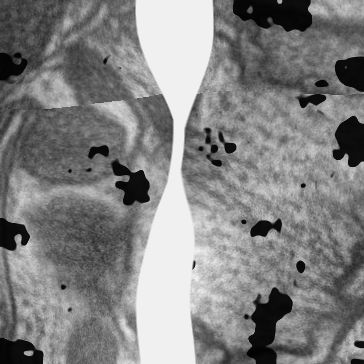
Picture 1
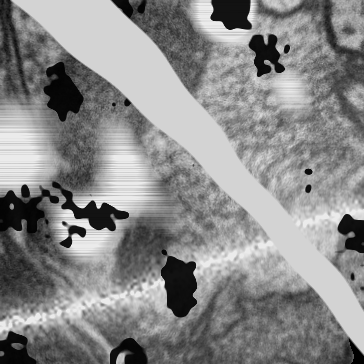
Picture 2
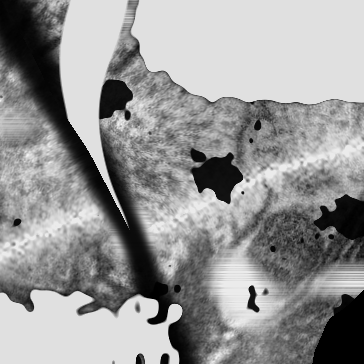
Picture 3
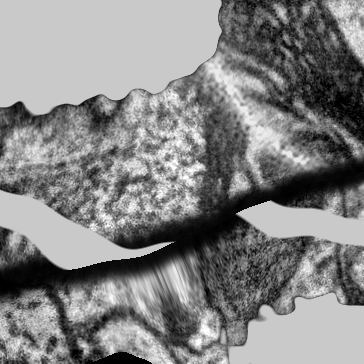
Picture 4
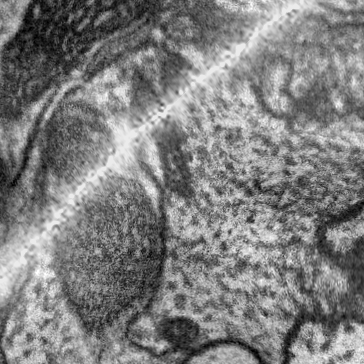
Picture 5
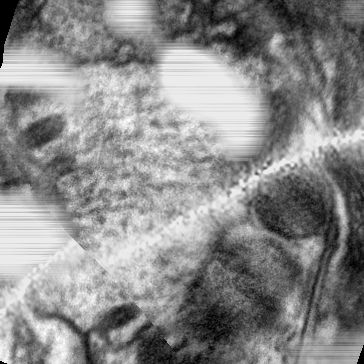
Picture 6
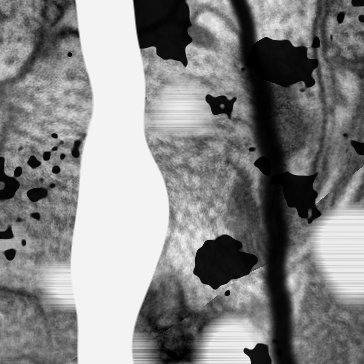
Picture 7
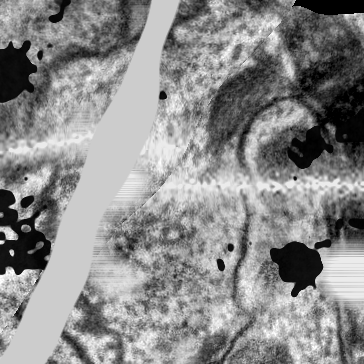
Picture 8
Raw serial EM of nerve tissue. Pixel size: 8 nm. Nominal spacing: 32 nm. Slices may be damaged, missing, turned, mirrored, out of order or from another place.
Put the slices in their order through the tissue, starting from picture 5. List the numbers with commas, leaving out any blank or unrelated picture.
5, 4, 2, 7, 6, 1, 3, 8

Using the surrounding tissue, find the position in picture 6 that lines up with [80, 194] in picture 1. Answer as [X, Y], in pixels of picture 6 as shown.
[268, 238]

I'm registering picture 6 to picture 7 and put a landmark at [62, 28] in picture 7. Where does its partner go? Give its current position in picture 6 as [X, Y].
[35, 319]

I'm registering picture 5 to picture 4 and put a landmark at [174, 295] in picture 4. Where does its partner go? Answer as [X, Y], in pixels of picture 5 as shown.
[179, 316]

